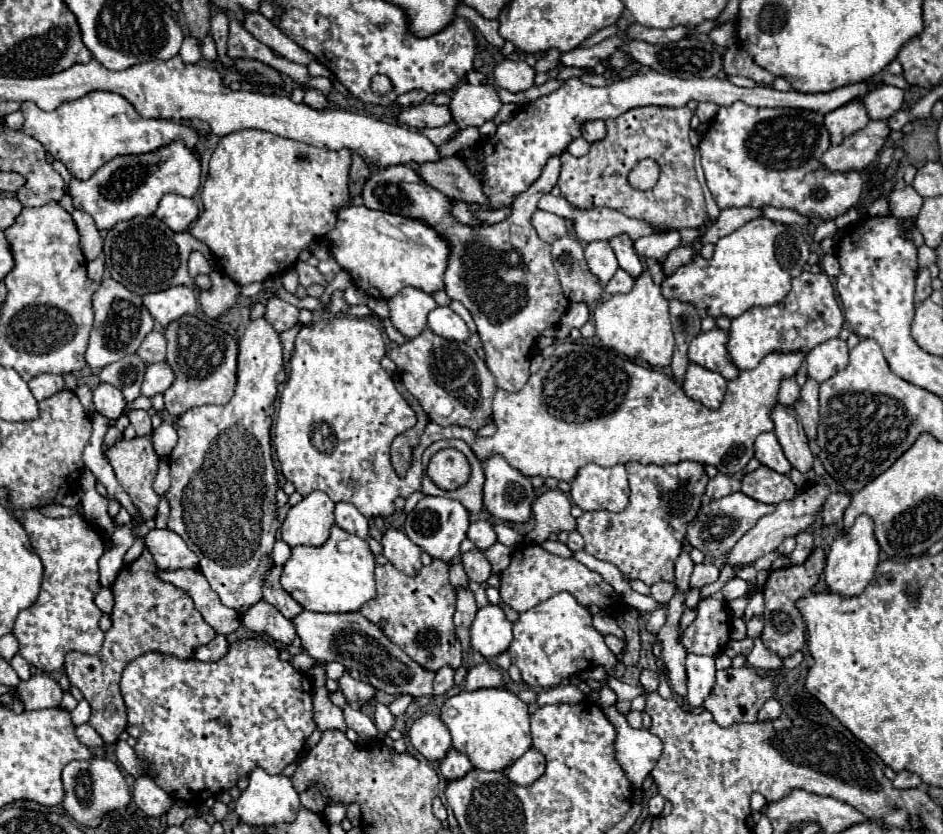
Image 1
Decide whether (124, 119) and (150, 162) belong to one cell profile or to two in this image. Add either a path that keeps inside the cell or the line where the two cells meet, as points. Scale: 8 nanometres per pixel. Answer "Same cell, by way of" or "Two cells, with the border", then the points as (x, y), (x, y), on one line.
Two cells, with the border (72, 176), (87, 180), (99, 167), (102, 167), (115, 157), (152, 153), (161, 147), (172, 145), (172, 142), (181, 142), (189, 149), (196, 149)

